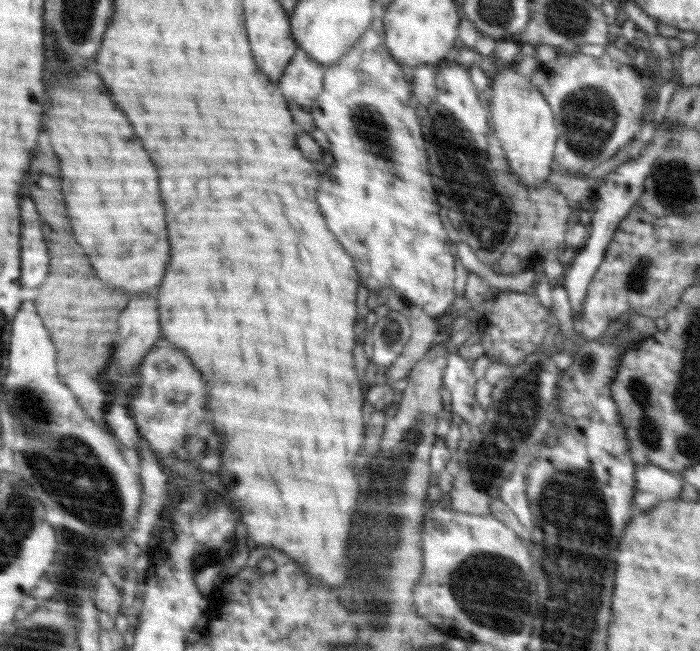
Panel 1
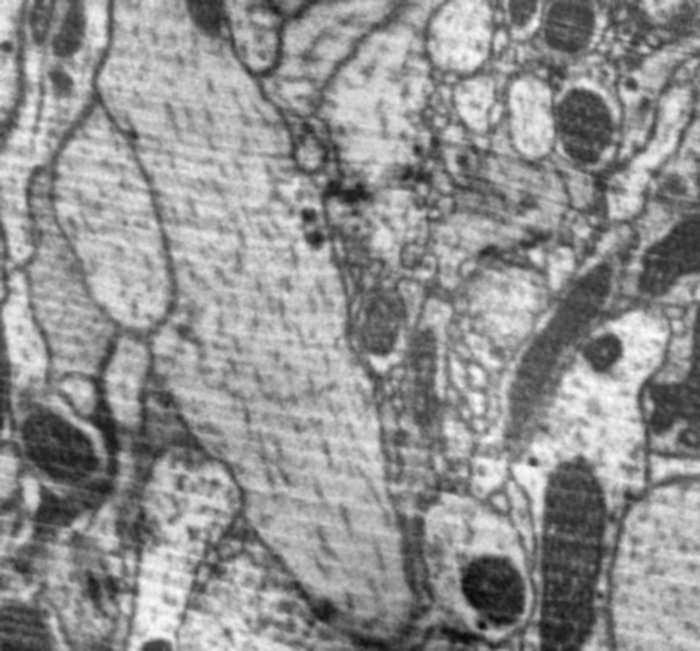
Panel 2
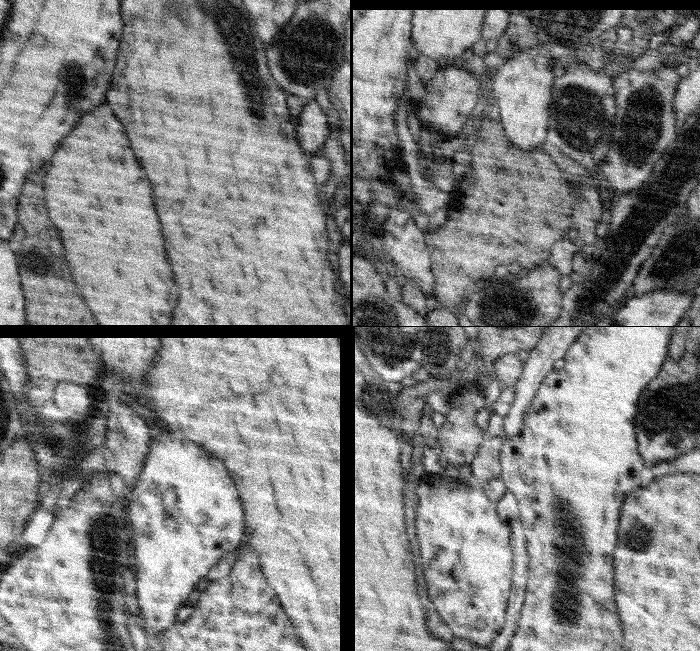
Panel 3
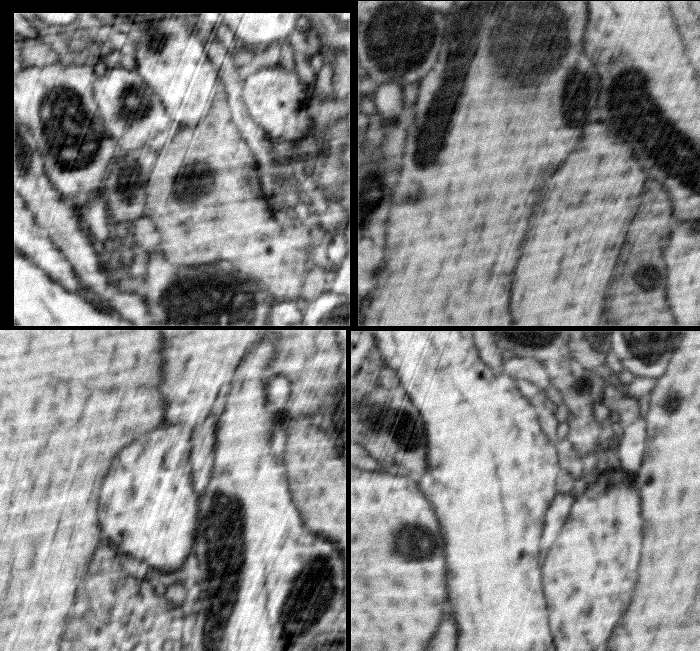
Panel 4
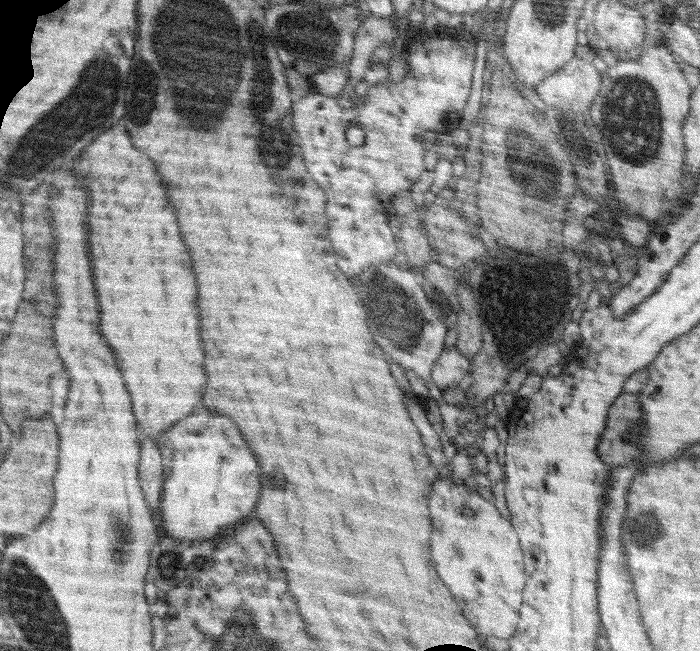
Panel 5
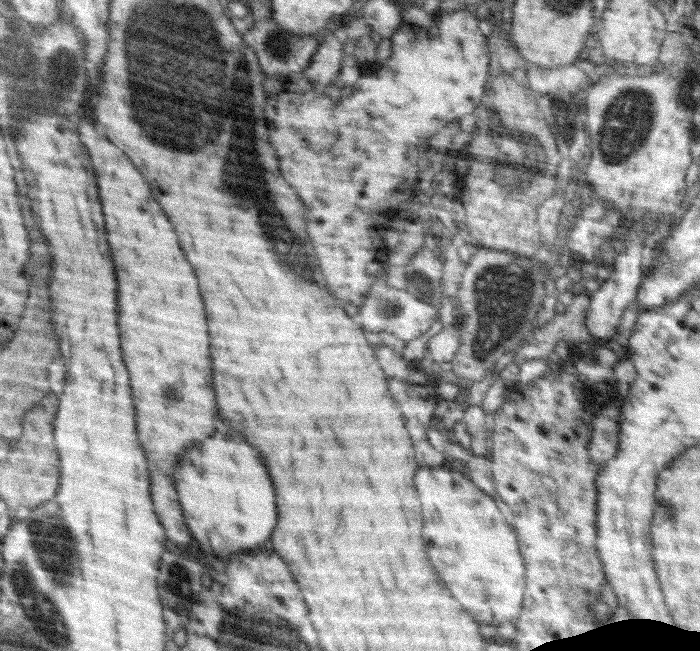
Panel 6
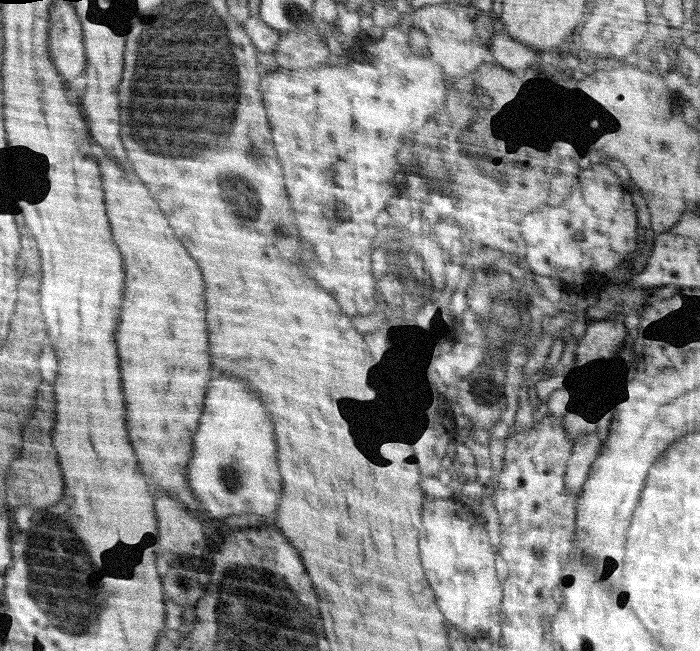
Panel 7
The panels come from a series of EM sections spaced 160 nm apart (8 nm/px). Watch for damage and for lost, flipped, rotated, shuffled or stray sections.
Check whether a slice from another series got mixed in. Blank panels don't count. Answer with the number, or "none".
none

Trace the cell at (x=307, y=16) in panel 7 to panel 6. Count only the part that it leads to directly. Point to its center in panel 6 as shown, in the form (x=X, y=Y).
(x=302, y=10)

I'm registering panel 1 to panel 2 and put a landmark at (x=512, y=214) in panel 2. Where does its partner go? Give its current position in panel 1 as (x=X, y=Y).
(x=520, y=229)

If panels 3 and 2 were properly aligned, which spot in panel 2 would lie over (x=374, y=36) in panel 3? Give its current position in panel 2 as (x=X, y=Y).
(x=391, y=33)

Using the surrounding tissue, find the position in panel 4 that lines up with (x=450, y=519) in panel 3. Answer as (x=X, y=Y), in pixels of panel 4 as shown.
(x=605, y=528)

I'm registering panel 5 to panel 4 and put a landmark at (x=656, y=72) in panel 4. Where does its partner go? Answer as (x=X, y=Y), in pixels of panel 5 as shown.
(x=79, y=67)

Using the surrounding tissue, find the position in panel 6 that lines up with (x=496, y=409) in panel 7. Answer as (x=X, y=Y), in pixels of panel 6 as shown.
(x=486, y=383)

